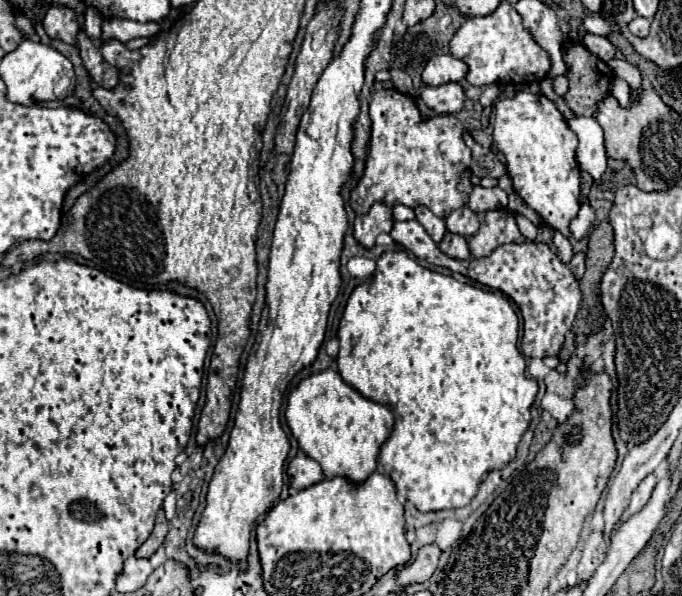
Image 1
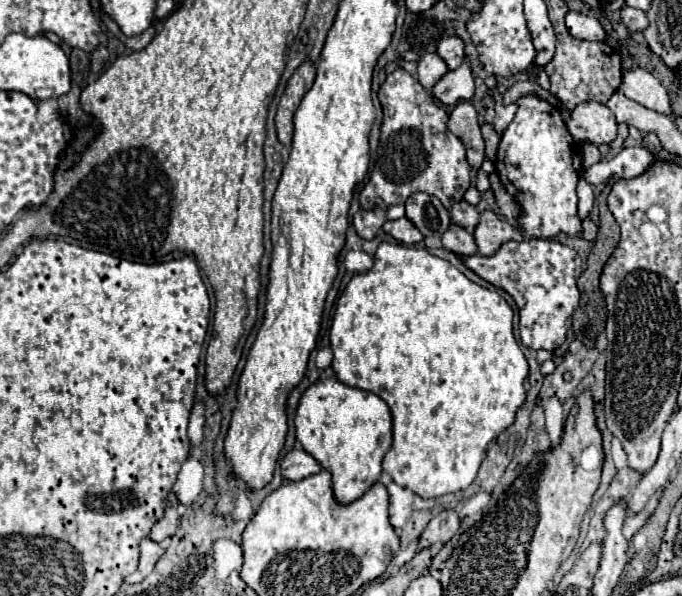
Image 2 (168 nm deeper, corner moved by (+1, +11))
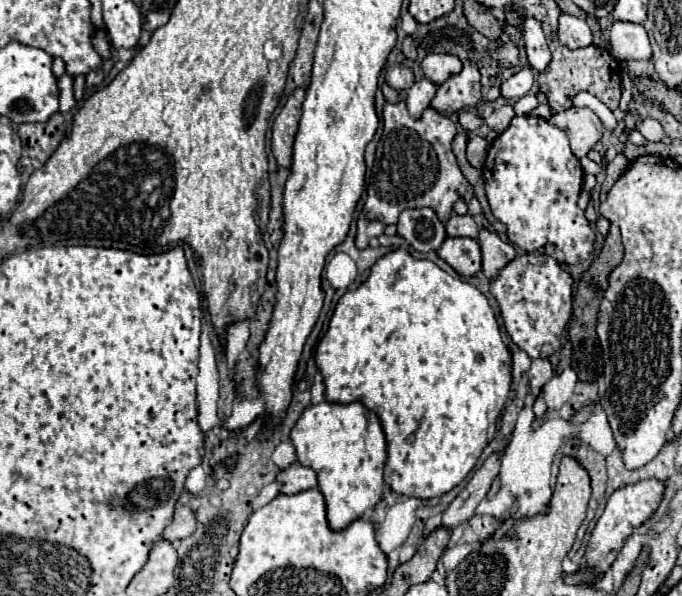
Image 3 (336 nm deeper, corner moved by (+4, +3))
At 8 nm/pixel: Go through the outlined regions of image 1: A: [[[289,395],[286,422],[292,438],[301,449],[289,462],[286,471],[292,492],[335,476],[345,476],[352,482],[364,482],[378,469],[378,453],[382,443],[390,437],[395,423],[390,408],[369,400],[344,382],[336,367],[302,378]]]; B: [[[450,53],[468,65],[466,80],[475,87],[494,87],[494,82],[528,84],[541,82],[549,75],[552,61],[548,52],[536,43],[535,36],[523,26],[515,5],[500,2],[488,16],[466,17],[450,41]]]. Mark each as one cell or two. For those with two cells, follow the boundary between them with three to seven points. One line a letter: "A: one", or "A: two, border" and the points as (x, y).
A: two, border (300, 450), (320, 466), (325, 478)
B: one

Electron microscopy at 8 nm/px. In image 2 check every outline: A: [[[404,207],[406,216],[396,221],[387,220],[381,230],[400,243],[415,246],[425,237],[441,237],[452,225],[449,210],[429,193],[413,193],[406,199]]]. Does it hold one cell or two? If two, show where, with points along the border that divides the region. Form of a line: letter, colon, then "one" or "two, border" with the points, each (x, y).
A: two, border (406, 215), (406, 218), (422, 234), (423, 238)

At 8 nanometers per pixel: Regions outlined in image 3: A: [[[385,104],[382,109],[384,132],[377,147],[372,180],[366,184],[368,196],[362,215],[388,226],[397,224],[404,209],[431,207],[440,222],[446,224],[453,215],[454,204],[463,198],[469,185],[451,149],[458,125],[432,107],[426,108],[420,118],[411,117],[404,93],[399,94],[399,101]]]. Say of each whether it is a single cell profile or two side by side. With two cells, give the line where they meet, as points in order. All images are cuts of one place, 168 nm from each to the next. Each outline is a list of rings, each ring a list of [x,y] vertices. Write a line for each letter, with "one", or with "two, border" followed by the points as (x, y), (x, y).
A: one

